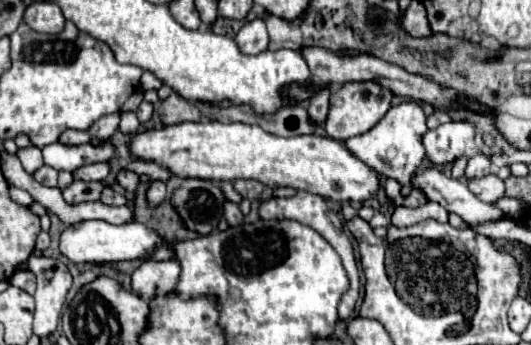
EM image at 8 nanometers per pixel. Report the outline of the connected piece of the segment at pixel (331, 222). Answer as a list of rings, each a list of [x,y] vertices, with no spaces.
[[[298,192],[294,198],[272,198],[268,202],[262,202],[260,208],[258,208],[258,214],[260,218],[266,218],[266,220],[278,220],[278,218],[290,218],[290,220],[296,220],[296,222],[304,222],[306,226],[318,230],[318,234],[322,234],[322,238],[326,238],[332,248],[340,254],[342,262],[344,262],[344,268],[348,270],[348,276],[350,276],[350,290],[344,294],[340,306],[338,306],[338,318],[340,320],[350,320],[352,318],[352,312],[354,312],[354,306],[356,306],[356,300],[358,300],[358,294],[360,294],[360,274],[358,274],[358,266],[356,266],[356,260],[354,260],[354,252],[352,252],[352,244],[348,240],[348,236],[344,234],[344,228],[342,228],[342,222],[338,220],[338,216],[326,206],[324,198],[316,196],[316,194],[310,194],[310,192]]]

